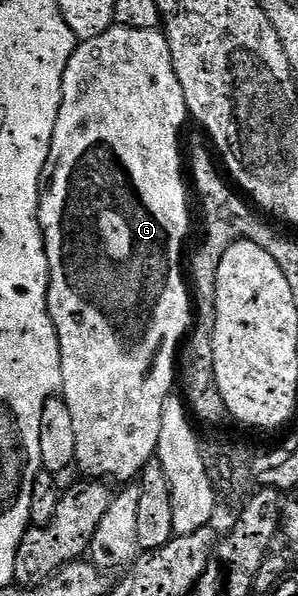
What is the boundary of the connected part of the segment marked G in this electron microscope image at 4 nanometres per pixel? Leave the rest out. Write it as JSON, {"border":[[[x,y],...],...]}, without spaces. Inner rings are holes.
{"border":[[[114,24],[102,32],[102,36],[80,42],[70,56],[70,64],[66,64],[66,72],[62,76],[62,104],[58,108],[58,120],[54,123],[54,140],[50,144],[50,156],[46,160],[44,181],[40,187],[40,227],[44,233],[48,261],[48,311],[58,332],[62,356],[62,397],[74,419],[74,466],[88,480],[128,484],[139,475],[147,462],[156,458],[158,432],[162,432],[162,408],[173,393],[178,378],[178,351],[194,322],[194,302],[190,297],[186,270],[180,267],[184,241],[192,226],[192,218],[188,215],[190,190],[186,185],[185,171],[184,174],[180,171],[180,129],[189,118],[186,96],[182,96],[182,84],[178,84],[178,76],[174,72],[168,37],[160,30],[126,28]]]}

